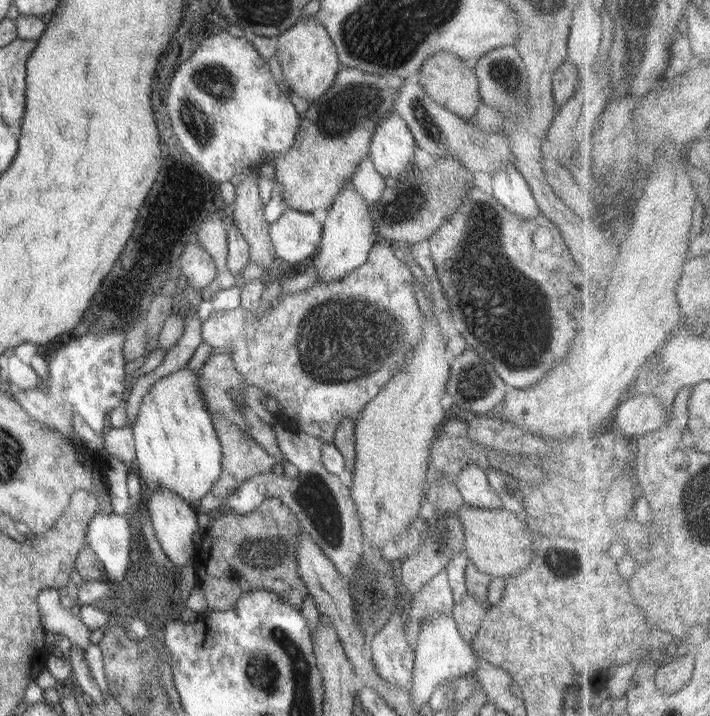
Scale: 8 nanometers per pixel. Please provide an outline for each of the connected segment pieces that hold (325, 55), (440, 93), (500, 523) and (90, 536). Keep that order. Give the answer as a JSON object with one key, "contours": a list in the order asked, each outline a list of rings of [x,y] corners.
{"contours":[[[[302,15],[294,26],[275,38],[278,45],[278,62],[290,91],[296,92],[309,102],[320,98],[334,84],[337,72],[342,66],[326,29],[316,18]]],[[[439,52],[430,58],[424,58],[420,68],[420,80],[426,94],[440,106],[468,121],[482,107],[479,95],[479,80],[475,70],[467,67],[467,62],[458,58],[453,52]]],[[[466,508],[466,512],[459,516],[463,530],[464,550],[469,561],[474,563],[480,572],[489,574],[492,578],[514,576],[530,564],[532,558],[532,542],[530,536],[524,532],[526,526],[516,513],[504,509],[487,510],[480,508]]],[[[97,511],[87,526],[87,544],[104,565],[108,579],[122,581],[130,570],[133,526],[126,515]]]]}

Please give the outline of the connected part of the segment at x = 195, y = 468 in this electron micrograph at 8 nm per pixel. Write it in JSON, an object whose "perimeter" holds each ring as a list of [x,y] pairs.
{"perimeter":[[[185,365],[182,369],[162,377],[144,395],[138,417],[133,423],[135,450],[132,457],[138,462],[137,472],[140,472],[139,478],[146,482],[148,494],[152,495],[160,491],[160,488],[166,488],[194,508],[195,504],[199,504],[212,491],[214,483],[221,476],[221,444],[216,425],[199,392],[199,370],[190,371],[187,368],[188,365]]]}

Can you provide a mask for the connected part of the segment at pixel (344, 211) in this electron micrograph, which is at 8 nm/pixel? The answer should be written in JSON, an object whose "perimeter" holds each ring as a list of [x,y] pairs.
{"perimeter":[[[349,179],[348,185],[341,191],[328,209],[328,216],[322,230],[322,240],[318,252],[312,257],[310,268],[316,268],[317,283],[334,283],[362,266],[367,260],[370,250],[381,240],[372,223],[368,202],[355,190]]]}

